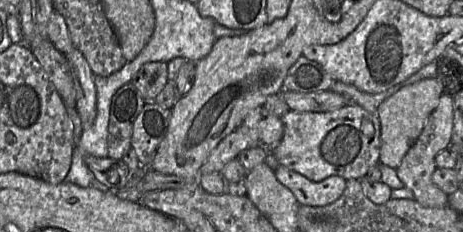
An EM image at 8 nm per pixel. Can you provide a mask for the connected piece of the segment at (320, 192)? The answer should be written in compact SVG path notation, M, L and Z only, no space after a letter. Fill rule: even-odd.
M279 165L274 171L278 181L294 194L300 205L331 204L343 194L346 187L347 180L336 175L314 182L285 166Z

